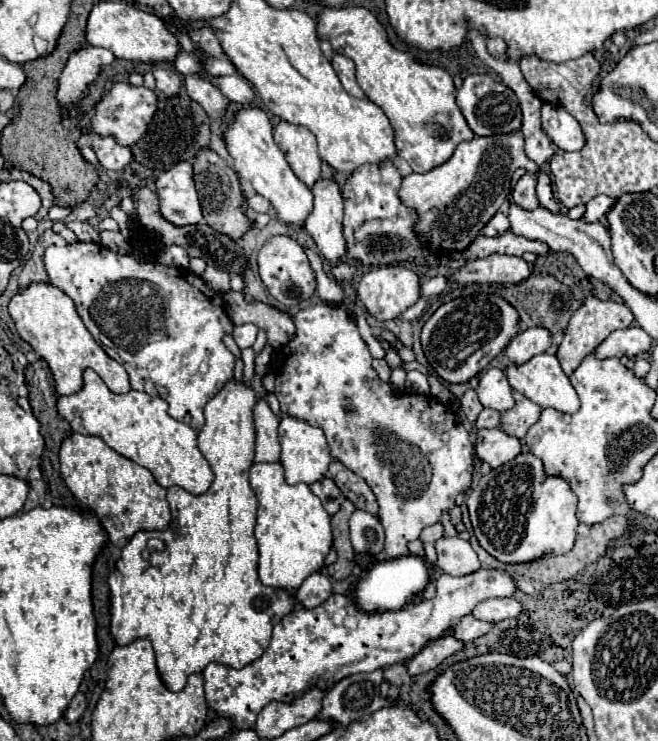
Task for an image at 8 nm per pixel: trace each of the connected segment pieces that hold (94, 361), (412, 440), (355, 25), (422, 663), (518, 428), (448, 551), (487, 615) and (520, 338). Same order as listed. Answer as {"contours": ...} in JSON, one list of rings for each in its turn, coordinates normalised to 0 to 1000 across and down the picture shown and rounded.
{"contours":[[[[52,382],[36,393],[24,395],[12,412],[12,420],[24,436],[27,452],[49,466],[49,471],[73,490],[88,533],[112,533],[125,525],[125,503],[128,498],[143,498],[161,522],[170,530],[195,530],[195,503],[191,498],[167,484],[158,471],[140,457],[134,444],[128,441],[125,430],[116,422],[112,406],[94,395],[88,387],[76,382]]],[[[480,409],[462,414],[444,425],[450,439],[450,455],[429,471],[419,471],[416,490],[398,511],[407,530],[416,530],[426,541],[429,557],[459,565],[477,576],[489,576],[502,614],[520,622],[532,636],[547,641],[568,663],[578,682],[578,703],[587,717],[590,752],[620,749],[620,733],[638,725],[647,709],[669,703],[672,690],[690,684],[690,673],[699,663],[717,652],[720,633],[720,601],[702,574],[696,574],[693,557],[684,547],[647,533],[602,533],[596,517],[574,511],[565,498],[565,479],[559,466],[544,449],[538,425],[520,409]]],[[[492,9],[483,20],[483,50],[498,53],[508,69],[529,74],[541,85],[544,115],[593,161],[602,177],[605,212],[614,215],[629,233],[650,233],[669,225],[687,212],[696,193],[720,185],[693,142],[687,104],[669,90],[641,88],[623,72],[599,66],[590,58],[584,36],[559,12]]],[[[678,857],[678,860],[669,860],[663,865],[653,865],[635,884],[629,884],[617,900],[620,900],[620,908],[629,914],[629,911],[641,911],[647,906],[657,906],[663,903],[678,887],[690,884],[693,879],[699,879],[705,873],[702,865],[690,862],[687,857]]],[[[781,528],[781,541],[784,541],[784,547],[778,552],[772,552],[769,557],[763,557],[763,579],[778,590],[793,592],[799,587],[802,576],[818,568],[824,549],[787,528]]],[[[672,725],[663,730],[666,744],[666,768],[672,768],[681,776],[714,776],[729,768],[726,749],[714,738],[711,730],[699,725]]],[[[739,808],[720,819],[717,830],[729,838],[757,841],[766,835],[787,833],[790,830],[790,814],[784,808]]],[[[809,441],[784,452],[769,468],[769,482],[781,493],[805,487],[812,479],[827,476],[836,468],[836,449],[827,441]]]]}

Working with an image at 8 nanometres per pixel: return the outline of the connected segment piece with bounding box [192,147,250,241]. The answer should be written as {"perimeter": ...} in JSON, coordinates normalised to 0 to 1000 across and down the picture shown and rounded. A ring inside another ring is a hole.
{"perimeter":[[[310,198],[301,204],[301,209],[295,212],[292,228],[295,228],[295,247],[298,247],[298,258],[301,258],[301,269],[304,269],[307,290],[313,296],[313,301],[322,309],[362,325],[380,309],[380,298],[362,282],[362,277],[368,274],[368,258],[365,258],[359,233],[353,228],[347,228],[343,217],[337,212],[331,212],[328,204],[322,204],[319,198]]]}

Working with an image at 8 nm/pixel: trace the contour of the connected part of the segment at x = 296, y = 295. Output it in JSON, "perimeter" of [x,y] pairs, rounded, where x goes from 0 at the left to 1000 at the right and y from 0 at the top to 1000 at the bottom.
{"perimeter":[[[419,317],[410,325],[404,325],[401,333],[392,341],[392,366],[395,366],[398,382],[407,387],[410,398],[422,409],[438,414],[441,420],[447,420],[453,414],[462,414],[480,393],[480,371],[477,371],[477,366],[468,355],[468,347],[465,347],[462,336],[444,320]]]}

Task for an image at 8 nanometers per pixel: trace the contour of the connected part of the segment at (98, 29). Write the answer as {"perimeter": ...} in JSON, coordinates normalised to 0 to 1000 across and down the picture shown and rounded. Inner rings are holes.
{"perimeter":[[[152,1],[143,7],[131,34],[131,55],[143,63],[167,66],[179,80],[198,82],[261,82],[274,66],[271,53],[252,39],[249,28],[237,20],[219,18],[191,1]]]}

